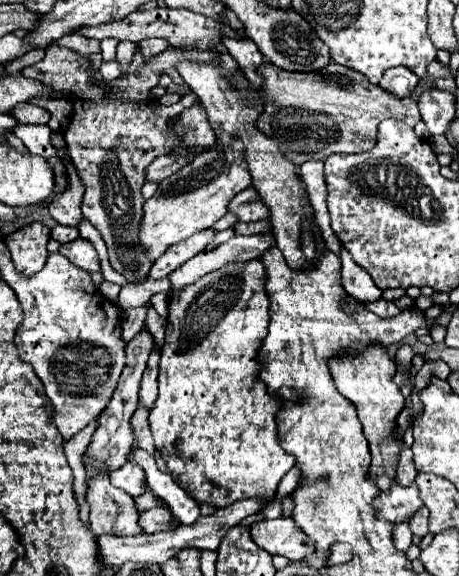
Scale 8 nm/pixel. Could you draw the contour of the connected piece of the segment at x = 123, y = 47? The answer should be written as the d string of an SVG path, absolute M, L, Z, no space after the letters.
M131 41L119 42L117 46L116 59L119 60L119 65L123 66L121 67L121 75L126 74L125 68L131 63L136 48L137 48L137 44Z

